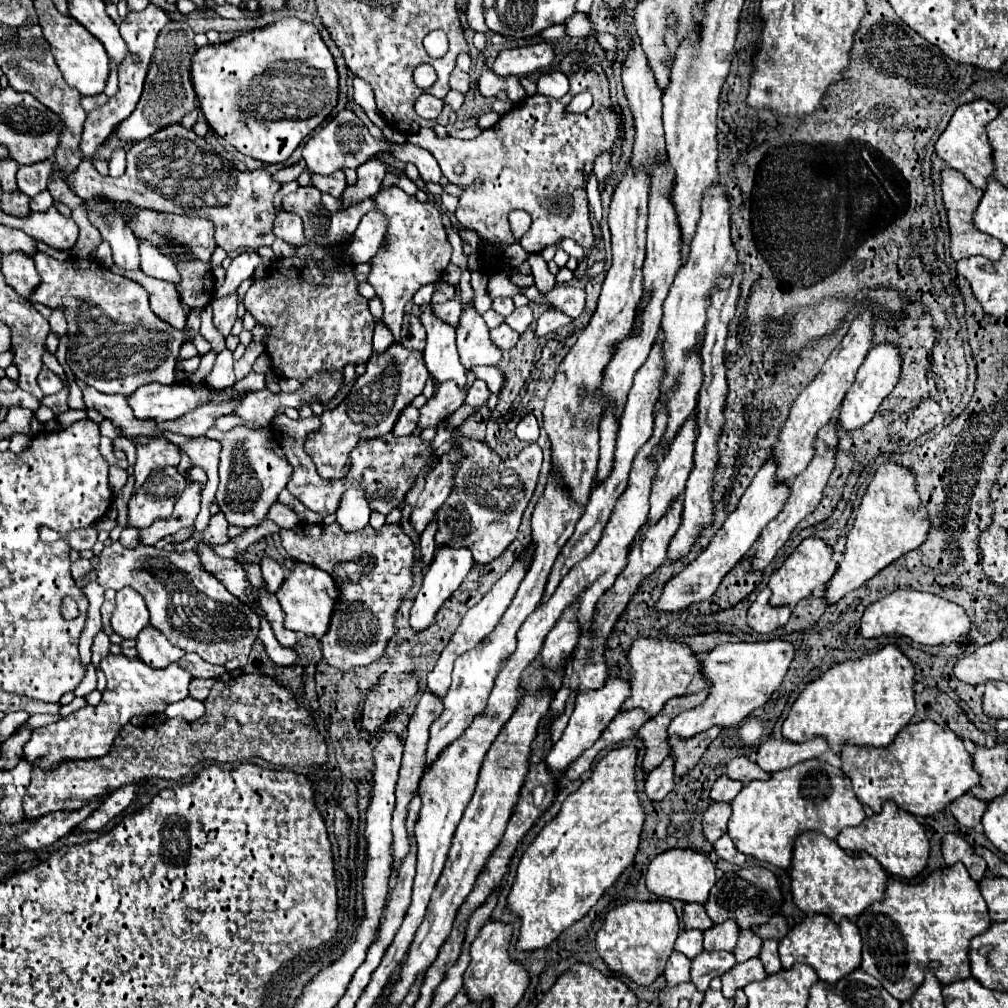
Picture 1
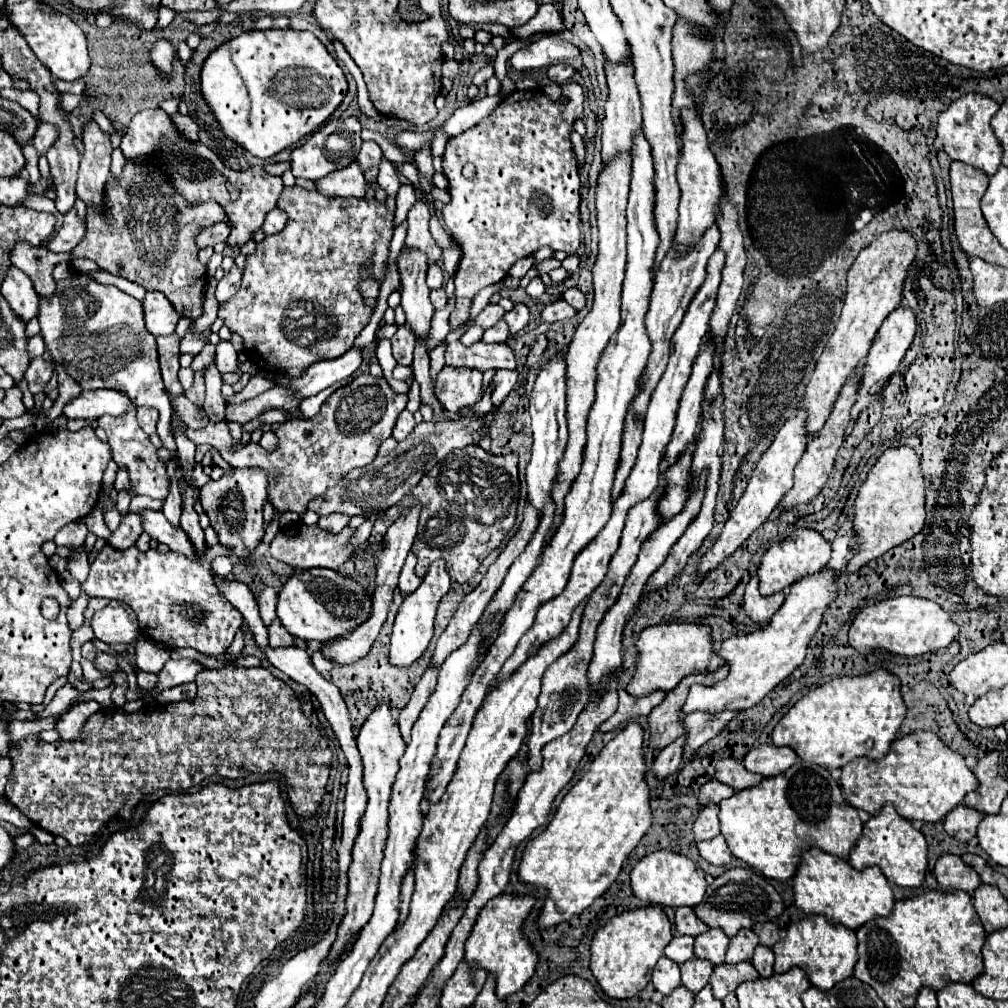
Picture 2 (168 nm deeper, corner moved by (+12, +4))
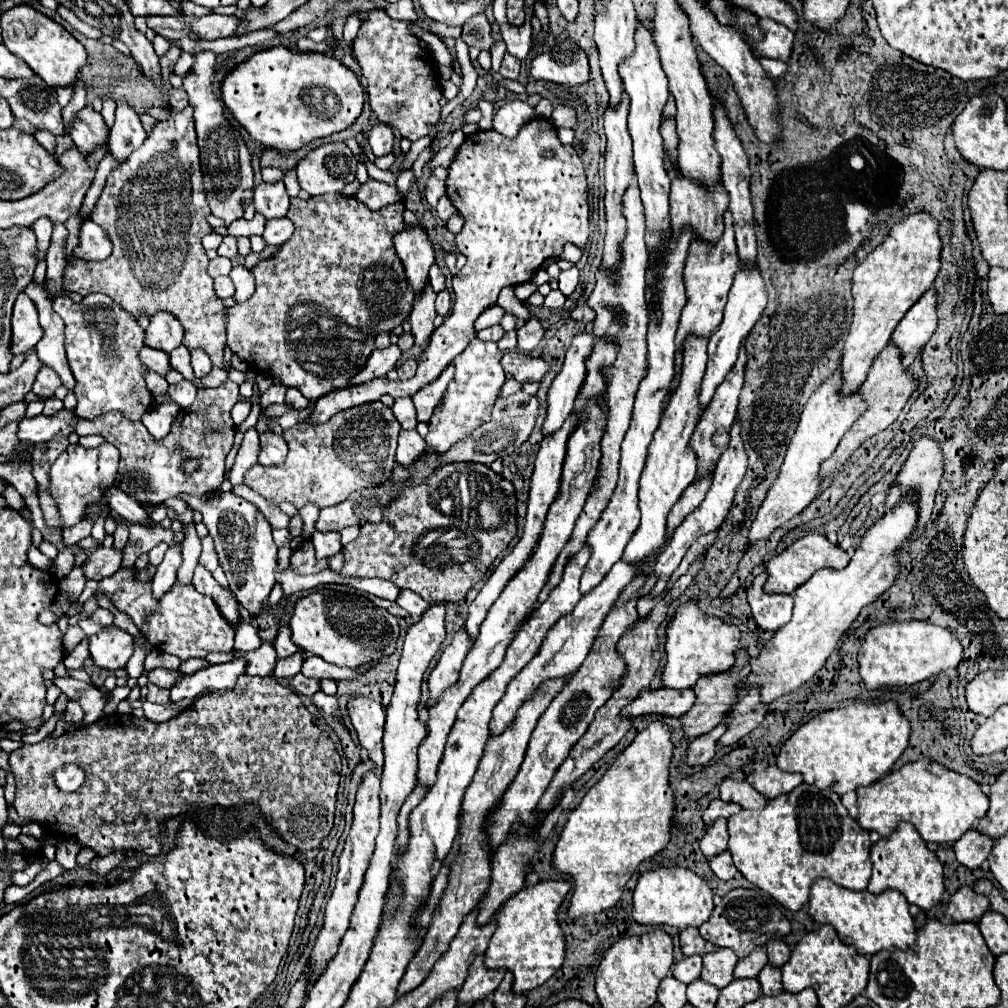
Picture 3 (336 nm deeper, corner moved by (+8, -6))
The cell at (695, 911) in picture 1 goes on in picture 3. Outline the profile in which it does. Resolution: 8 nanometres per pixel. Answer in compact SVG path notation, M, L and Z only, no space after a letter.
M686 928L680 932L680 946L682 946L682 952L684 956L704 956L708 952L714 952L716 946L710 944L708 940L704 940L700 934L698 934L698 928Z

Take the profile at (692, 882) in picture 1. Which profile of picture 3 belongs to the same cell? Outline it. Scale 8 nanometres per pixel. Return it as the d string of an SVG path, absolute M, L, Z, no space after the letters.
M656 868L650 872L644 872L638 878L638 884L634 888L634 908L632 918L638 924L648 926L674 926L678 930L684 930L688 926L702 926L710 914L712 914L714 902L712 902L712 890L708 884L696 876L694 872L686 868Z

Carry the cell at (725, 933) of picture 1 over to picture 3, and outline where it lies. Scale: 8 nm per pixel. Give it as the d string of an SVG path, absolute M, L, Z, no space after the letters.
M718 948L712 954L704 956L704 968L702 968L702 980L716 986L726 988L734 980L734 968L738 964L738 956L730 948Z

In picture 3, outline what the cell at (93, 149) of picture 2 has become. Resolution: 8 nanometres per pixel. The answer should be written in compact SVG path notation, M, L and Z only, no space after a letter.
M84 106L80 112L76 112L76 120L72 120L70 138L74 140L80 152L90 154L96 148L104 148L106 136L108 136L108 126L92 106Z

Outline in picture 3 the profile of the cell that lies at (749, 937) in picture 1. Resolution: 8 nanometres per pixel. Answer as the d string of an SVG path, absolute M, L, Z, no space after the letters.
M756 948L750 956L742 958L734 970L736 978L758 978L760 970L768 964L766 958L766 950L764 948Z

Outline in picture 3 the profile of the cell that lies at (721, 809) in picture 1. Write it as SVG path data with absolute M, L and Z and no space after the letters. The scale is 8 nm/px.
M716 820L708 832L704 834L702 842L700 842L700 850L704 852L706 858L712 858L724 850L728 850L728 826L726 820Z

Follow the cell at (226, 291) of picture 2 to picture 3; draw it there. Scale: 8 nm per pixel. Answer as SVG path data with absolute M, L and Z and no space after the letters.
M234 266L232 272L230 272L230 278L232 278L234 286L236 286L234 298L238 302L244 302L244 300L248 300L254 294L254 286L256 284L254 284L254 276L252 276L250 268L246 268L246 266Z

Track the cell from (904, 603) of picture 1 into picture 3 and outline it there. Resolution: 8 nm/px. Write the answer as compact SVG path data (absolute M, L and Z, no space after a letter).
M890 622L872 628L866 634L864 644L858 652L860 676L868 690L892 688L892 686L914 686L930 680L940 672L952 670L962 660L962 644L946 628L926 622Z

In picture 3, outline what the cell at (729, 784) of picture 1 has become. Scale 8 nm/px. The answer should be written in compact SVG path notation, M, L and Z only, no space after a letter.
M712 800L712 804L704 810L704 824L706 826L712 826L718 818L730 818L734 814L738 814L742 808L738 804L728 804L728 802L722 802L722 800Z

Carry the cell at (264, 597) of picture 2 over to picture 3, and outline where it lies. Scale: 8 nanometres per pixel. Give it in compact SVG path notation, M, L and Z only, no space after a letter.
M286 622L280 624L280 628L278 628L278 636L276 636L276 640L274 640L274 646L276 646L278 656L292 656L296 650L300 650L300 648L296 648L296 644L292 644L290 628L288 628Z

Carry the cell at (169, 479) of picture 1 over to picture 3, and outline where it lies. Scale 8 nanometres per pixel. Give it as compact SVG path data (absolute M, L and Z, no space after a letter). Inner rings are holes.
M226 380L222 386L216 388L198 388L196 400L188 406L182 408L180 414L176 416L168 436L164 436L162 440L154 440L150 436L150 432L144 428L142 422L134 422L124 418L120 412L106 412L102 414L98 420L80 420L76 422L76 434L78 436L88 436L88 434L100 434L106 442L114 444L120 452L120 466L118 466L118 474L114 480L114 486L120 488L122 492L126 492L128 496L132 496L134 500L138 500L140 504L150 502L150 504L160 504L166 498L176 498L178 494L190 494L190 496L204 496L208 492L220 490L222 482L224 482L224 472L226 472L226 456L234 444L234 422L230 418L230 410L232 406L238 402L238 384L232 380ZM186 458L196 458L200 462L200 466L192 472L186 474L182 470L182 464Z

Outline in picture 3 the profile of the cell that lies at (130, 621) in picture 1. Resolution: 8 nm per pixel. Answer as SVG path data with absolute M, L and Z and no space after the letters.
M108 626L96 636L88 638L88 650L94 666L118 670L124 668L132 656L132 636L118 630L116 626Z

